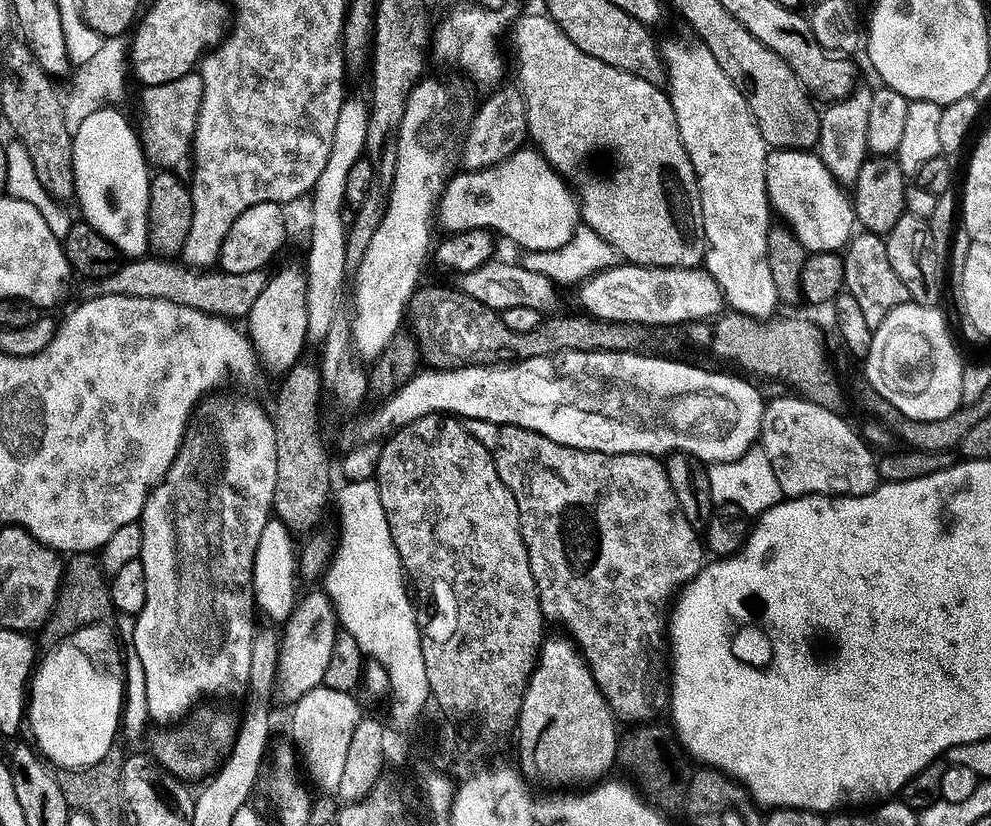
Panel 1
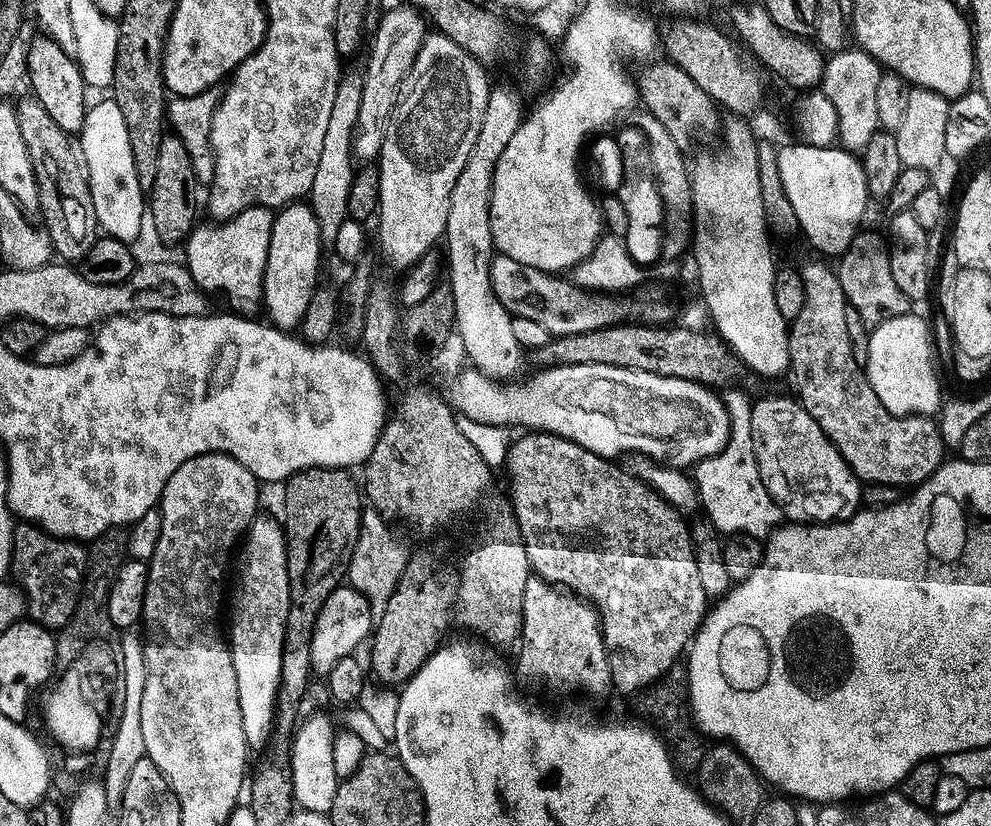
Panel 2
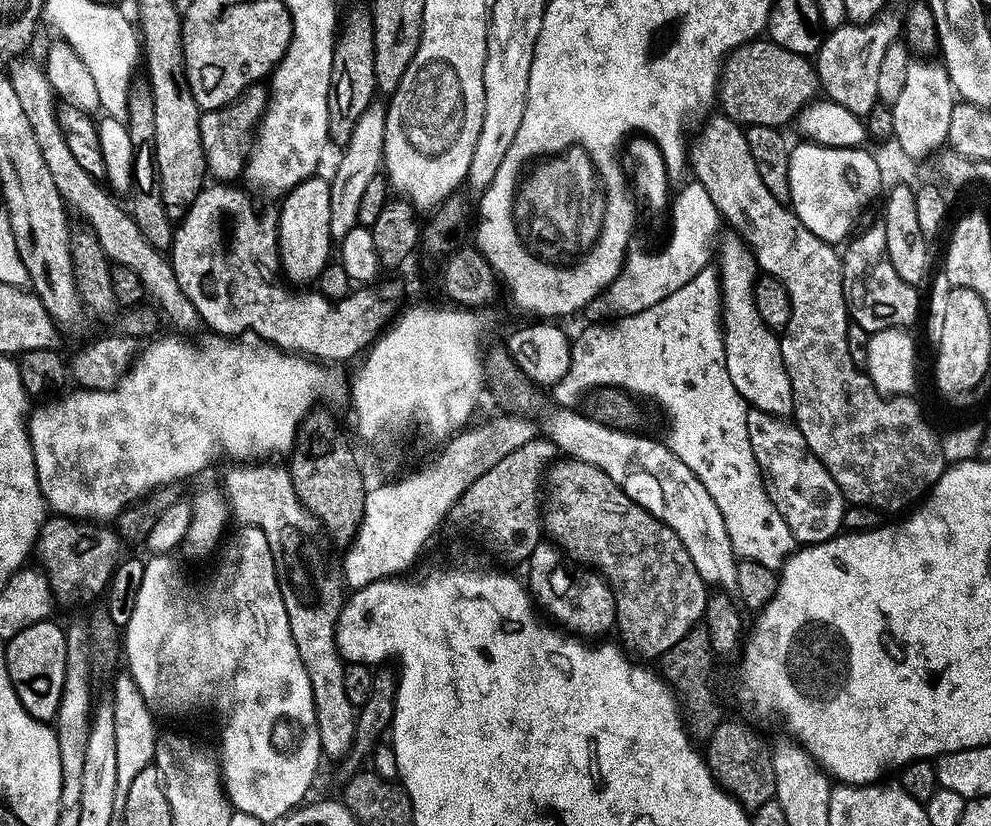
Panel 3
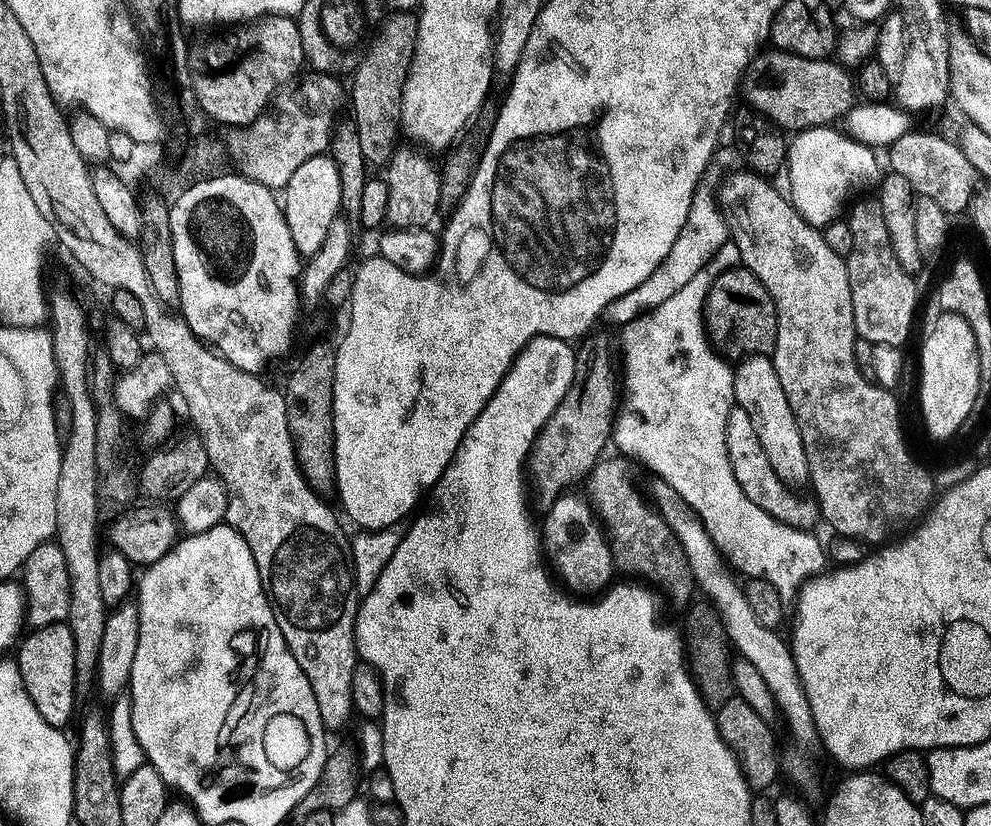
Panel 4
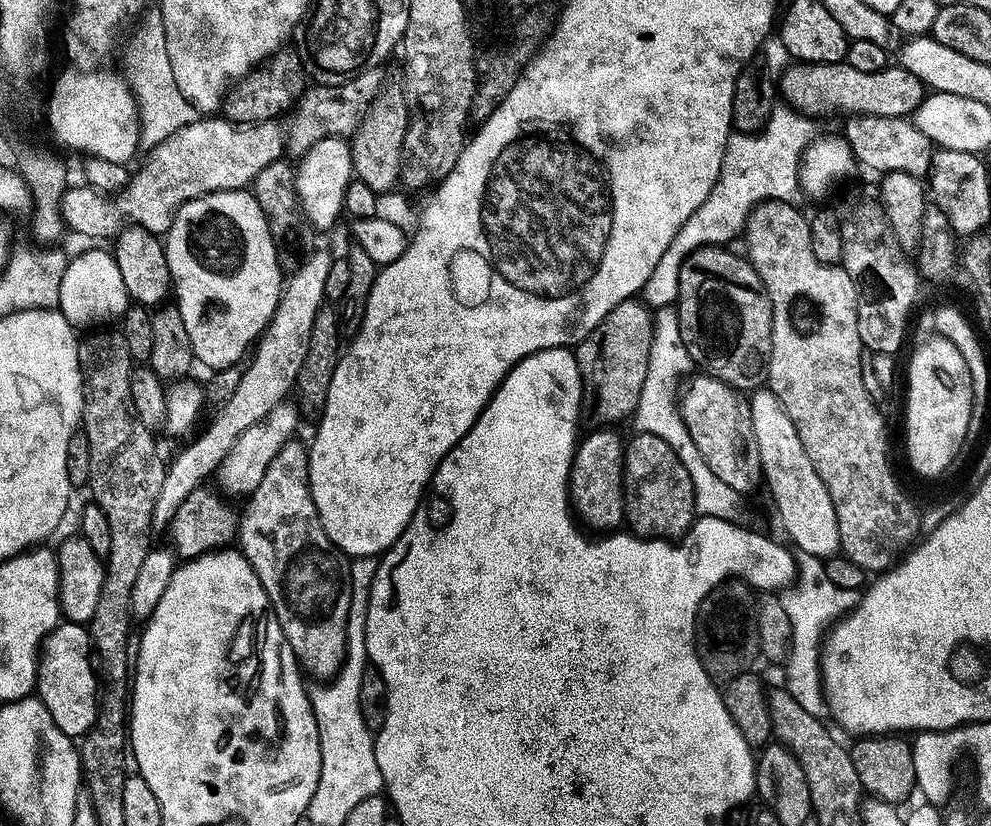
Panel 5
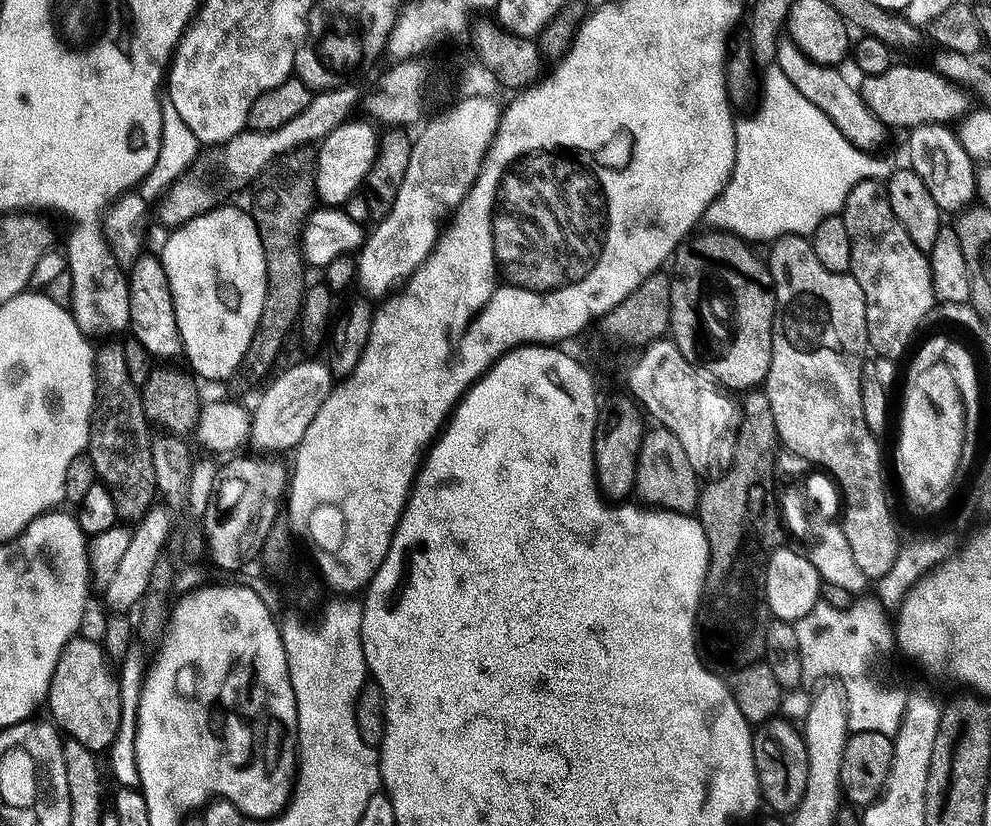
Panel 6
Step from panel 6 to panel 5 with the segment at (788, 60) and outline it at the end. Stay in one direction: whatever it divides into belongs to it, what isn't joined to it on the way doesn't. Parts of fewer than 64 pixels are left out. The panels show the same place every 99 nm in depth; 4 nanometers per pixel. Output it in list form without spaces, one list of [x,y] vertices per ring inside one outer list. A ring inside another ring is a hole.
[[[876,116],[851,117],[845,121],[844,138],[851,146],[857,163],[880,176],[904,172],[925,179],[932,172],[934,146],[909,119],[882,119]]]

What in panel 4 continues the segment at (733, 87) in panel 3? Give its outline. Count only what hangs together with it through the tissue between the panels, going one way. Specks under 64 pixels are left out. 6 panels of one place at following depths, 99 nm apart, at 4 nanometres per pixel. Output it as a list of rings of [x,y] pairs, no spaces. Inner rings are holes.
[[[768,50],[757,56],[753,64],[748,67],[748,72],[744,75],[742,96],[743,99],[744,96],[748,99],[747,107],[751,111],[773,120],[779,128],[784,129],[785,133],[799,134],[811,128],[827,128],[835,125],[837,123],[835,120],[843,121],[849,110],[855,108],[858,103],[858,84],[849,69],[831,59],[811,60],[798,58],[789,52]]]

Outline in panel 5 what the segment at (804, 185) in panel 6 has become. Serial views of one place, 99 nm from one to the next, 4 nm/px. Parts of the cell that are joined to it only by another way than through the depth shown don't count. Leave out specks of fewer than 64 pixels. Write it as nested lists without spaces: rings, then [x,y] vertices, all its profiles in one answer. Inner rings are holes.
[[[780,106],[763,132],[754,136],[733,134],[728,137],[722,174],[710,198],[698,206],[690,222],[682,226],[678,238],[670,242],[670,250],[662,254],[662,262],[658,262],[650,282],[644,287],[643,303],[653,310],[673,307],[679,301],[682,274],[693,254],[703,248],[722,248],[732,240],[741,239],[748,227],[748,219],[761,204],[769,200],[792,202],[797,199],[796,195],[801,195],[800,166],[804,163],[804,153],[817,135],[812,124],[815,123],[809,117]]]

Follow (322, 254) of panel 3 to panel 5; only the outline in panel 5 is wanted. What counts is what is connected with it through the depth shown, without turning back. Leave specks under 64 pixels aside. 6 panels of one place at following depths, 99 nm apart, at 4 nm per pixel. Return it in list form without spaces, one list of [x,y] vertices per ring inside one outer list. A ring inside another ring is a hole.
[[[347,139],[323,140],[305,154],[298,164],[296,189],[309,224],[317,233],[328,232],[344,216],[344,199],[354,179],[352,144]]]

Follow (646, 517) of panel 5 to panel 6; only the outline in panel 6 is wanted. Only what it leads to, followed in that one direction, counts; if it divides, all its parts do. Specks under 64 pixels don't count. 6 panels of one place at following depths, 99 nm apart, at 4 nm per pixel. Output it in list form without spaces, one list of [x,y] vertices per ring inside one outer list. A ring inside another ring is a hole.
[[[656,426],[645,435],[642,454],[638,460],[638,478],[635,495],[647,507],[665,512],[678,512],[681,516],[692,516],[699,509],[702,491],[701,477],[697,476],[690,458],[686,458],[686,449],[682,442],[670,430]]]

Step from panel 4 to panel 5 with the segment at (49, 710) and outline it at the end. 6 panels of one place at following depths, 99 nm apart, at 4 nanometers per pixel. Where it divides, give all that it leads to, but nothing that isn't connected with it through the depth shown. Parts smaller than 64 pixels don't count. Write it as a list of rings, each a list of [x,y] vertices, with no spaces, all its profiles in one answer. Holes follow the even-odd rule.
[[[61,622],[45,638],[40,649],[40,669],[36,672],[36,692],[62,734],[73,738],[88,735],[100,717],[100,692],[98,668],[94,663],[94,637],[85,625]]]

